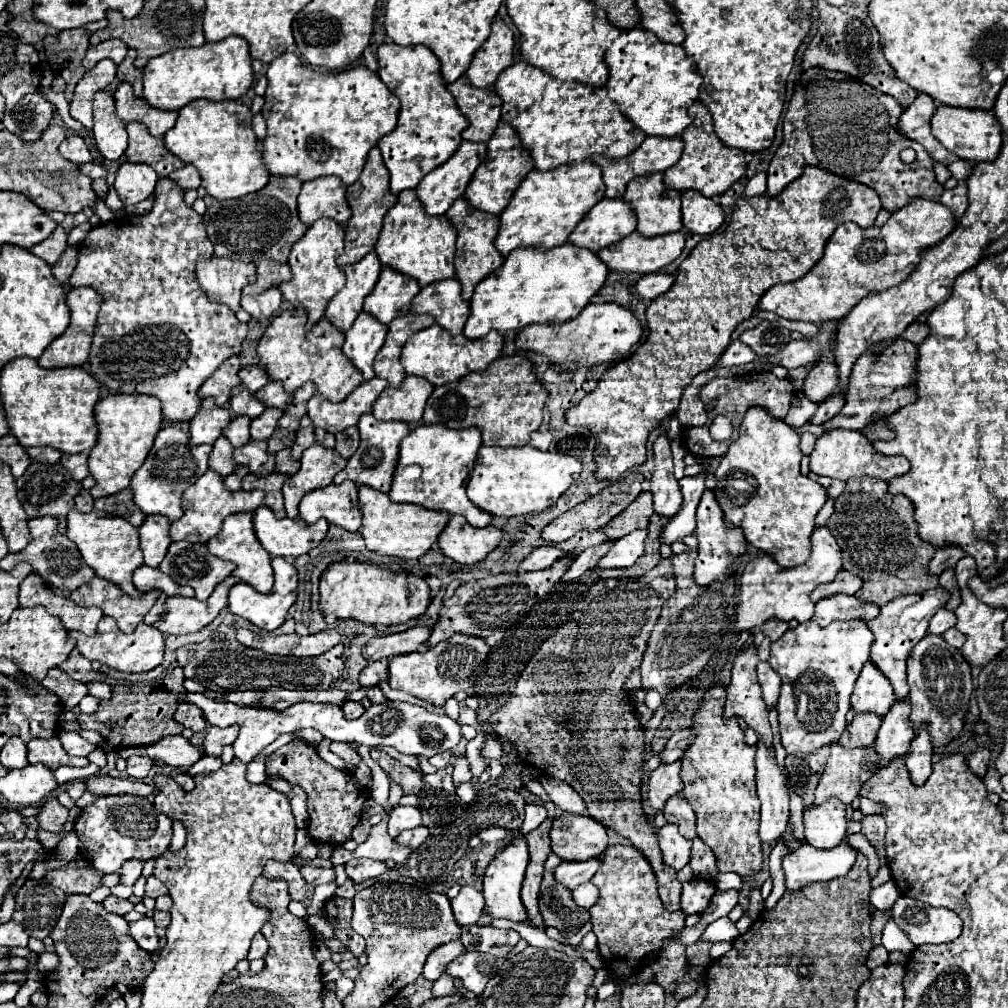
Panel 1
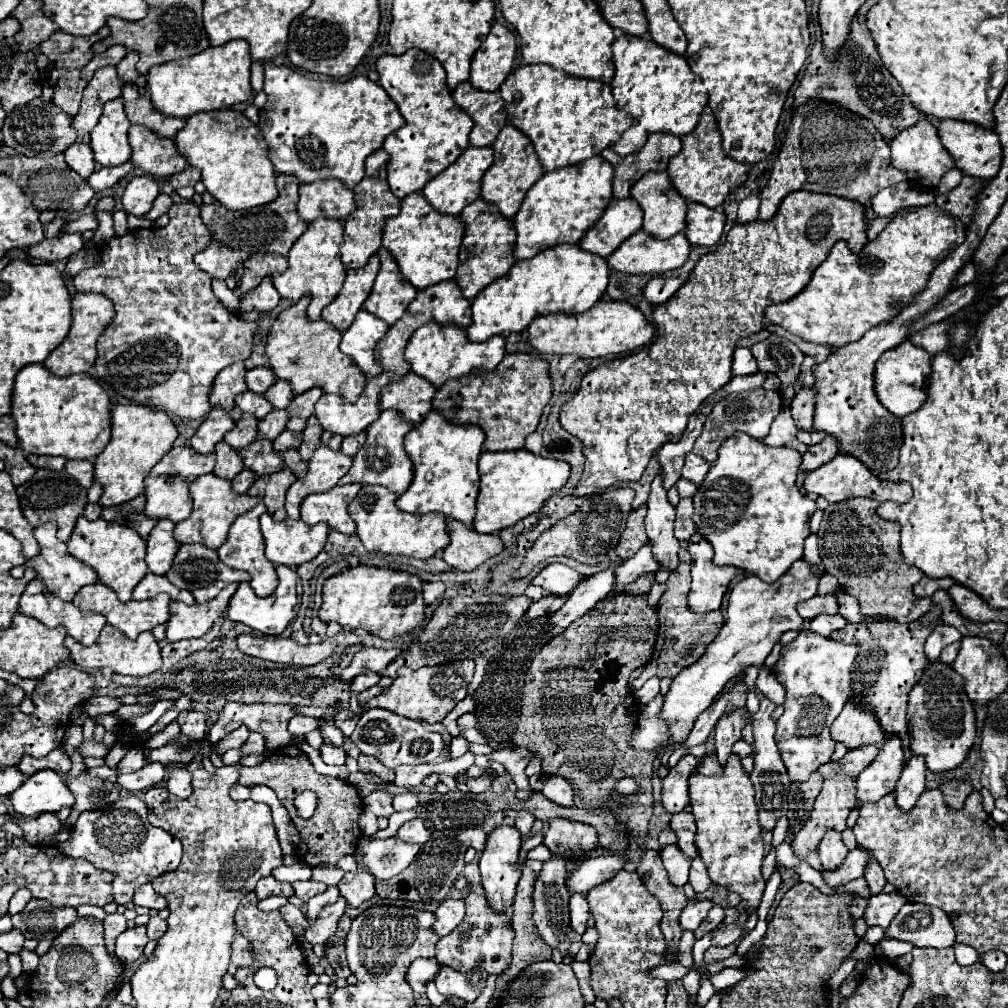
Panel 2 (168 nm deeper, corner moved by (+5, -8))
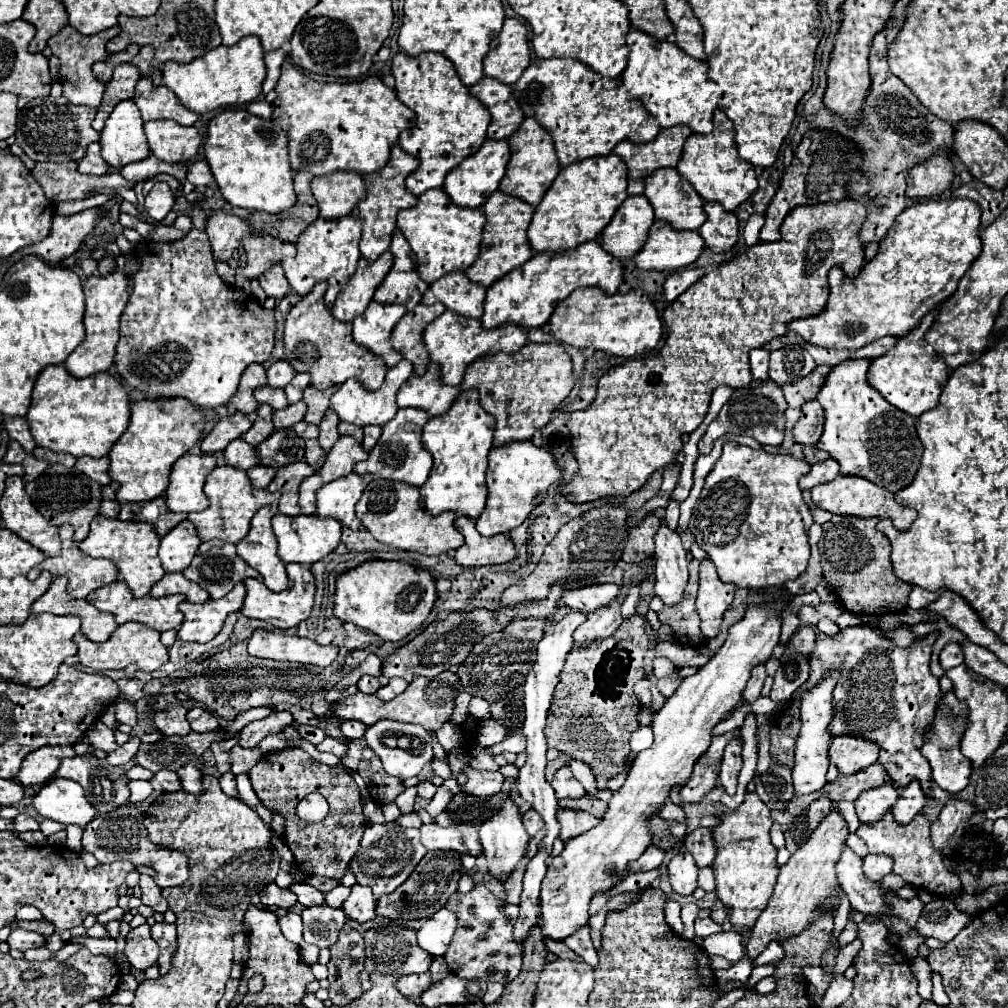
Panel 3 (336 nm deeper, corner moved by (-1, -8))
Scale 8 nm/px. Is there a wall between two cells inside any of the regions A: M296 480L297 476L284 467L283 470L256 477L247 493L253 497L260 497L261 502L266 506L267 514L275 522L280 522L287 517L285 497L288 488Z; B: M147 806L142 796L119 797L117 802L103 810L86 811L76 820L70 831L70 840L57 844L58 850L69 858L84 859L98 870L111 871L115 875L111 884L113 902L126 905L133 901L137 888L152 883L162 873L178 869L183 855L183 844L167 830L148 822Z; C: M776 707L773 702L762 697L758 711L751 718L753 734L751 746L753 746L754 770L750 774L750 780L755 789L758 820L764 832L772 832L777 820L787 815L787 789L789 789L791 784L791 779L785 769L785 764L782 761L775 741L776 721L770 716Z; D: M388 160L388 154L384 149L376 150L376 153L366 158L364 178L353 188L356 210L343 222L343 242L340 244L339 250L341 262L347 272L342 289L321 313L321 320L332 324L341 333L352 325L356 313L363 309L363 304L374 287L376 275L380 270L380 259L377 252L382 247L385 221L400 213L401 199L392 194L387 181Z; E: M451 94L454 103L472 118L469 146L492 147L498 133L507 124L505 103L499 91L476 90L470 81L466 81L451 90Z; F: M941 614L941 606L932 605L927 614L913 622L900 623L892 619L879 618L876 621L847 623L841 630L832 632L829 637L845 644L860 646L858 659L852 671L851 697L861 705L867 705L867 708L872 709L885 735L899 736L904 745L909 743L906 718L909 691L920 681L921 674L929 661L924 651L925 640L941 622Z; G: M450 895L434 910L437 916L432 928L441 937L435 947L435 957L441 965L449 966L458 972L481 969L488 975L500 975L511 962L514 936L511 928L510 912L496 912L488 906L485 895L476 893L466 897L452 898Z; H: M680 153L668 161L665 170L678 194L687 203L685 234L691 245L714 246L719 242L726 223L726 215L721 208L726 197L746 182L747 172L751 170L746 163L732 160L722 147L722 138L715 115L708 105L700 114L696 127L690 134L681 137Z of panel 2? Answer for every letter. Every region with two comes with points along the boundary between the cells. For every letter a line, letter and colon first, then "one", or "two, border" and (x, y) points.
A: one
B: one
C: one
D: two, border (376, 254), (374, 253), (361, 267), (350, 268), (347, 271)
E: one
F: one
G: two, border (462, 898), (465, 906), (463, 919), (450, 933), (441, 937)
H: two, border (686, 202), (691, 200), (697, 201), (708, 207), (720, 208)

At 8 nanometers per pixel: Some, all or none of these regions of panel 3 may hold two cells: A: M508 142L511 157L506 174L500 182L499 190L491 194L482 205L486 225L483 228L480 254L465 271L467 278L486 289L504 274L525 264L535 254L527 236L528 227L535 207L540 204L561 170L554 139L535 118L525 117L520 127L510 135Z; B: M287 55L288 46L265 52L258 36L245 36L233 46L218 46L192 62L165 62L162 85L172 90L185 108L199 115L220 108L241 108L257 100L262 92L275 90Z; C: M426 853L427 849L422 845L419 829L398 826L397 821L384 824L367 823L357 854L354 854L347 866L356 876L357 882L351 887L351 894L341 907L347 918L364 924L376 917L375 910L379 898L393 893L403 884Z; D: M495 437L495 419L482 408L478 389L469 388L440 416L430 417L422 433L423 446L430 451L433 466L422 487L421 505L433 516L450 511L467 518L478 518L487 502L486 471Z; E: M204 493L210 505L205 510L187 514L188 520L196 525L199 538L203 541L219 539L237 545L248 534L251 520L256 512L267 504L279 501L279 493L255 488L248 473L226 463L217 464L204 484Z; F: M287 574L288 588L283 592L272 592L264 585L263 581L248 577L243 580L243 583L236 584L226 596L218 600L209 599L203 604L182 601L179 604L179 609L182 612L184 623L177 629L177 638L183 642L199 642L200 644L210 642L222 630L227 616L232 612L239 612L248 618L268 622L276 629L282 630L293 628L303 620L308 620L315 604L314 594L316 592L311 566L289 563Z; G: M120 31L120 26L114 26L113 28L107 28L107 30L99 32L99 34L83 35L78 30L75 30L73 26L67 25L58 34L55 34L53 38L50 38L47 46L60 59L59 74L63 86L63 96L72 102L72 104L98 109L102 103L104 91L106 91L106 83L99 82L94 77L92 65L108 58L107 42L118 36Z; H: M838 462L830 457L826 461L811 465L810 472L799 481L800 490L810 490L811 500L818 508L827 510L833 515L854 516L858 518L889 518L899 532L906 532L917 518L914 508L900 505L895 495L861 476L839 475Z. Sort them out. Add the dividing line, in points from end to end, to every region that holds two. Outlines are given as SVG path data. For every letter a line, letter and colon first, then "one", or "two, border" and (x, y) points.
A: two, border (499, 188), (506, 194), (523, 199), (534, 207)
B: two, border (265, 52), (266, 73), (261, 86), (262, 91)
C: two, border (356, 883), (367, 886), (376, 901)
D: one
E: one
F: two, border (243, 582), (245, 595), (239, 611)
G: one
H: two, border (839, 475), (830, 481), (814, 486), (810, 490)

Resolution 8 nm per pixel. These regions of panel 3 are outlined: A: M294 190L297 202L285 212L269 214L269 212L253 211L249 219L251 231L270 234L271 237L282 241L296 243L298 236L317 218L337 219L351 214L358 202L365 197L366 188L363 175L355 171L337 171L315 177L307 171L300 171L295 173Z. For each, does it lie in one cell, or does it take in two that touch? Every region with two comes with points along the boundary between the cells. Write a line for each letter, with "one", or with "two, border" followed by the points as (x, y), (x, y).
A: two, border (313, 177), (310, 180), (310, 191), (317, 204), (319, 216)

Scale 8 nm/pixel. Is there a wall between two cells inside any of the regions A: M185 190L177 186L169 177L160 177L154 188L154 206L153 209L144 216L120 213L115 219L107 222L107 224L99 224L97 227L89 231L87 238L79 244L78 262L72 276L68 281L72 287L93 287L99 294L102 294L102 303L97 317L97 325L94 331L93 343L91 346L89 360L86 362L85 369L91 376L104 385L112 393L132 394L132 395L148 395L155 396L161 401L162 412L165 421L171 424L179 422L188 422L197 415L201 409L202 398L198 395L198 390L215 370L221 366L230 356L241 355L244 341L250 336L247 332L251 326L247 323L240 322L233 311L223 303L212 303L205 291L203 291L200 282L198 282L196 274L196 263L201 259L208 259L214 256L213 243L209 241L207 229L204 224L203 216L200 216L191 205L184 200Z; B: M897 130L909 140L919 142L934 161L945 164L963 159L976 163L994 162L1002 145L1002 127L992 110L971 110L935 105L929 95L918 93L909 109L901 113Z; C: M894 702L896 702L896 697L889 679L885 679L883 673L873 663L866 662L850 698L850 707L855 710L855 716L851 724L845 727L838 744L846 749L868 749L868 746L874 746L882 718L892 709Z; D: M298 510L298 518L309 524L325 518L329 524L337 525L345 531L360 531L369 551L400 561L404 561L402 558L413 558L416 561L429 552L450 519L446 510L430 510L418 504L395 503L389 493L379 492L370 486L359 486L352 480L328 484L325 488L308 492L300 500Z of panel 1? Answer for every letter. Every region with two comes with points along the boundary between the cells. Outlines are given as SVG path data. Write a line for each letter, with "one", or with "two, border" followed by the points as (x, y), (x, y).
A: one
B: two, border (938, 106), (930, 117), (931, 132), (958, 158)
C: two, border (856, 713), (873, 712), (881, 719)
D: two, border (359, 486), (357, 488), (357, 505), (361, 514), (360, 530)

